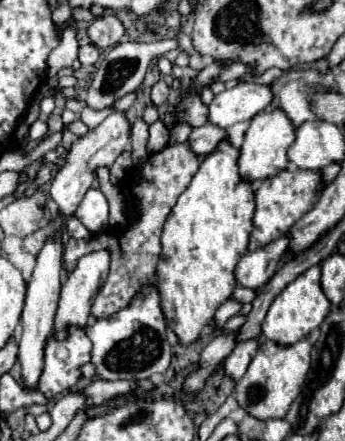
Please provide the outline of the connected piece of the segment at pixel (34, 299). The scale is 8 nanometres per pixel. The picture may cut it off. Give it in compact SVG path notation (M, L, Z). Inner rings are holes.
M54 233L54 237L46 241L46 245L42 247L36 259L36 269L28 283L26 301L22 309L22 337L20 337L18 361L22 365L22 383L28 391L36 391L38 379L44 369L44 347L54 327L56 305L60 299L60 277L62 277L62 243L60 243L60 235Z

